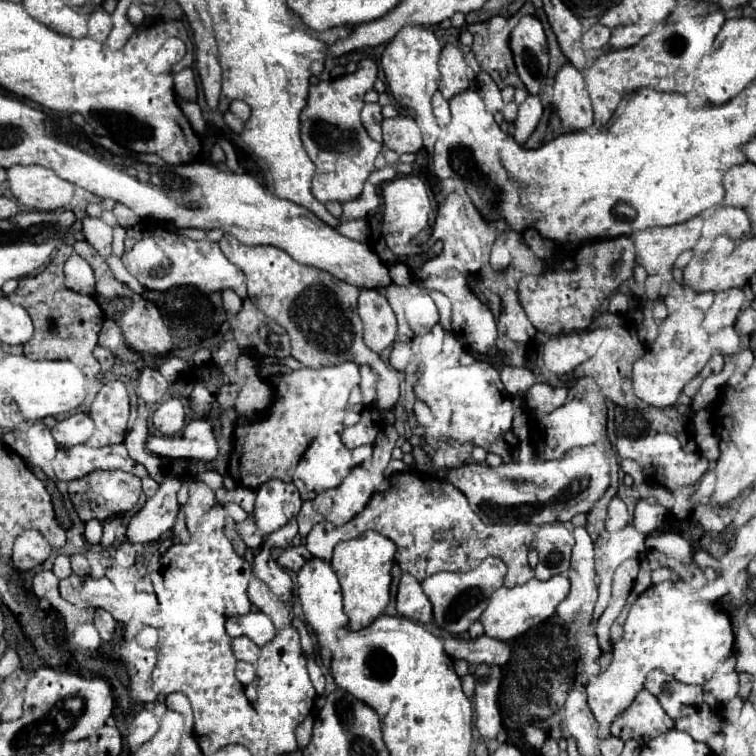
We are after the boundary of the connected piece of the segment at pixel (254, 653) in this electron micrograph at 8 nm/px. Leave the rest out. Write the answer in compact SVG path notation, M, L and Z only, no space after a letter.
M235 637L231 641L231 651L233 651L235 659L239 659L239 661L255 663L257 657L259 657L259 647L247 637Z

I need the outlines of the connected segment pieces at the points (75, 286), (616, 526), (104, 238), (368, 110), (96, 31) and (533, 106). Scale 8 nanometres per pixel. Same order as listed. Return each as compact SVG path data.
M73 253L65 263L65 285L73 291L95 295L95 277L91 265Z
M613 497L611 503L609 503L609 513L607 513L607 529L613 533L613 531L619 531L621 527L625 527L625 523L629 521L629 511L627 511L627 505L619 499L619 497Z
M85 215L81 221L81 231L85 241L89 241L103 257L111 253L111 227L105 225L101 219Z
M369 103L363 107L361 111L361 123L367 131L367 135L371 135L371 139L381 141L381 123L383 115L381 115L381 105L379 103Z
M103 7L93 9L87 15L87 23L89 23L89 35L97 41L105 41L107 35L111 33L113 25L111 25L111 13L107 13Z
M527 97L527 99L519 105L519 115L517 115L515 133L513 133L515 143L523 145L523 143L527 141L527 137L531 135L531 131L533 131L535 125L537 125L537 121L541 119L541 115L543 115L543 107L541 107L539 97Z

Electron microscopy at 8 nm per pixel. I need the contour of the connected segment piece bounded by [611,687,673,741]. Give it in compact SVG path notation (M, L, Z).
M643 687L643 691L639 691L639 695L631 701L631 707L627 707L623 715L615 717L615 723L611 723L611 735L623 741L643 739L655 737L669 727L673 727L673 721L661 709L657 697Z

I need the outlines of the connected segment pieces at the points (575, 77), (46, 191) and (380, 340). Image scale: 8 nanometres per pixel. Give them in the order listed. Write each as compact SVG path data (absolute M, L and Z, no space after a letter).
M563 63L553 75L553 99L567 129L587 129L593 125L587 83L571 65Z
M13 165L9 169L11 195L35 211L55 211L67 207L73 199L75 185L63 181L43 165Z
M363 287L357 311L365 327L363 341L371 347L371 351L381 353L395 341L397 317L381 291L375 291L375 287Z

